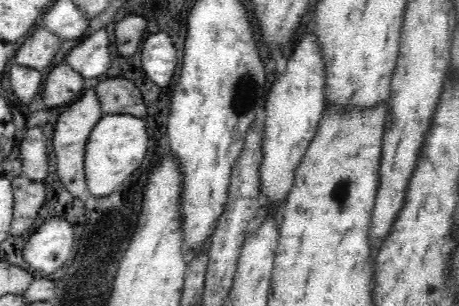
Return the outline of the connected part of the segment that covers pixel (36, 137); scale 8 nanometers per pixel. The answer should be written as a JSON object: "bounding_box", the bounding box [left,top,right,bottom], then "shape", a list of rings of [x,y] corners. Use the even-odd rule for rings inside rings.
{"bounding_box":[18,127,49,182],"shape":[[[31,127],[25,133],[25,138],[18,149],[23,160],[21,177],[37,179],[37,182],[43,181],[49,173],[49,155],[47,155],[47,139],[41,127]]]}

